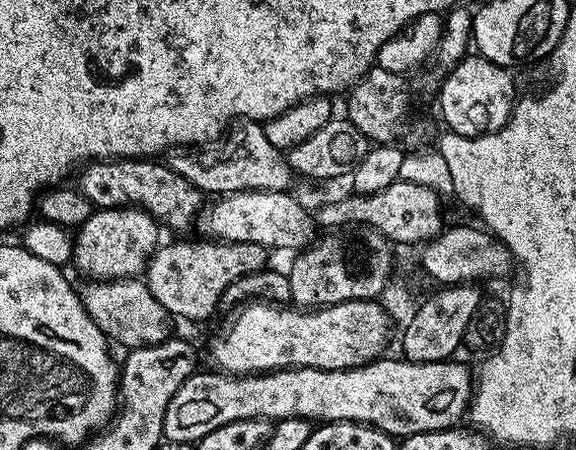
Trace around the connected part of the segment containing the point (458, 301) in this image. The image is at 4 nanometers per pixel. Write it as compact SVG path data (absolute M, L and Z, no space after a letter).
M475 283L467 284L449 284L447 286L437 287L437 292L432 292L428 297L421 299L416 305L416 313L411 319L410 324L403 327L402 339L404 342L404 357L403 359L418 364L426 362L442 362L443 360L453 359L457 354L456 351L461 351L464 335L466 334L466 326L470 326L470 318L474 318L474 310L478 310L482 299L482 293L479 292Z

